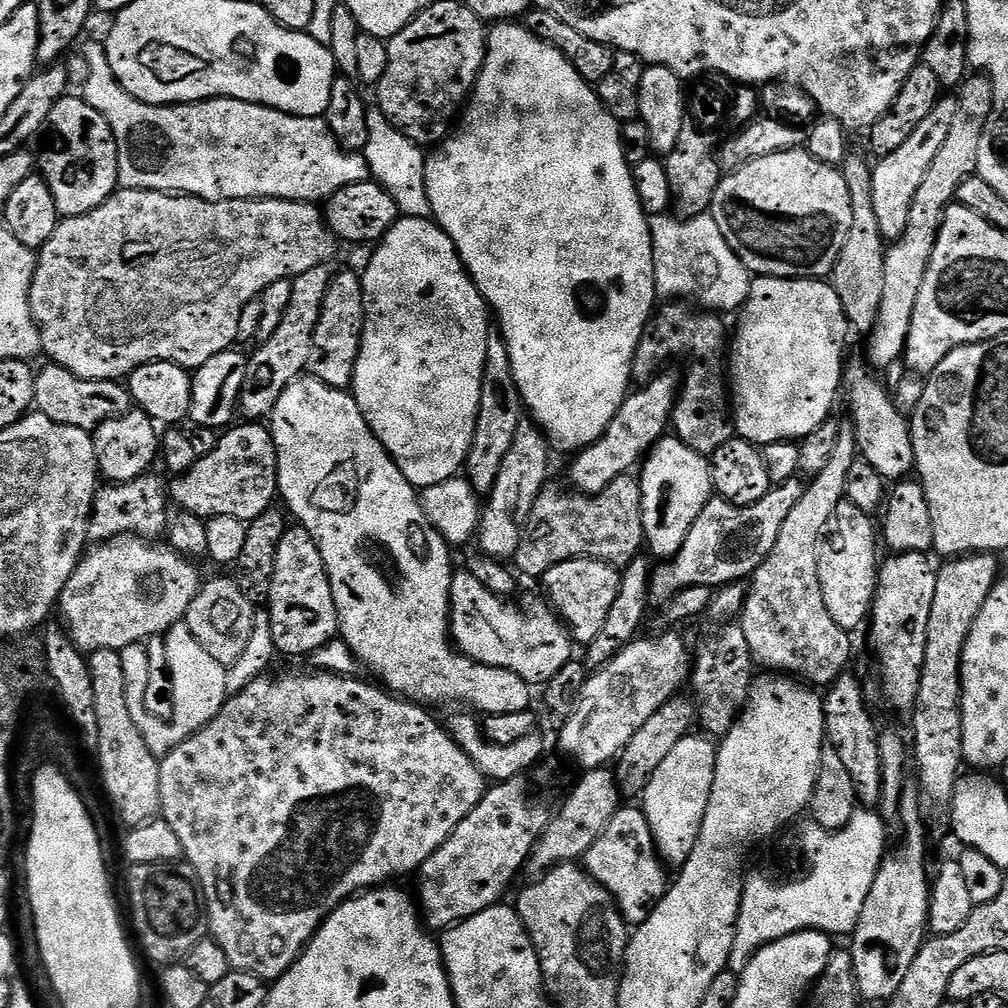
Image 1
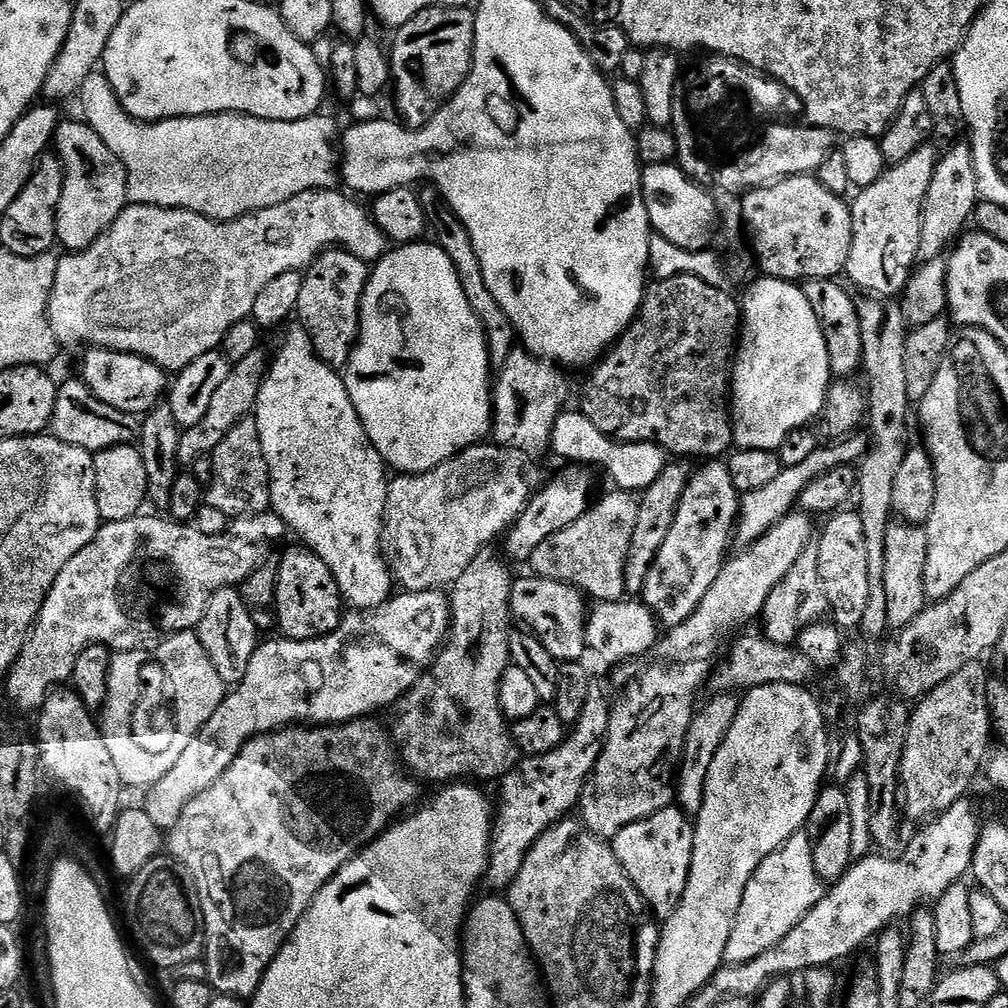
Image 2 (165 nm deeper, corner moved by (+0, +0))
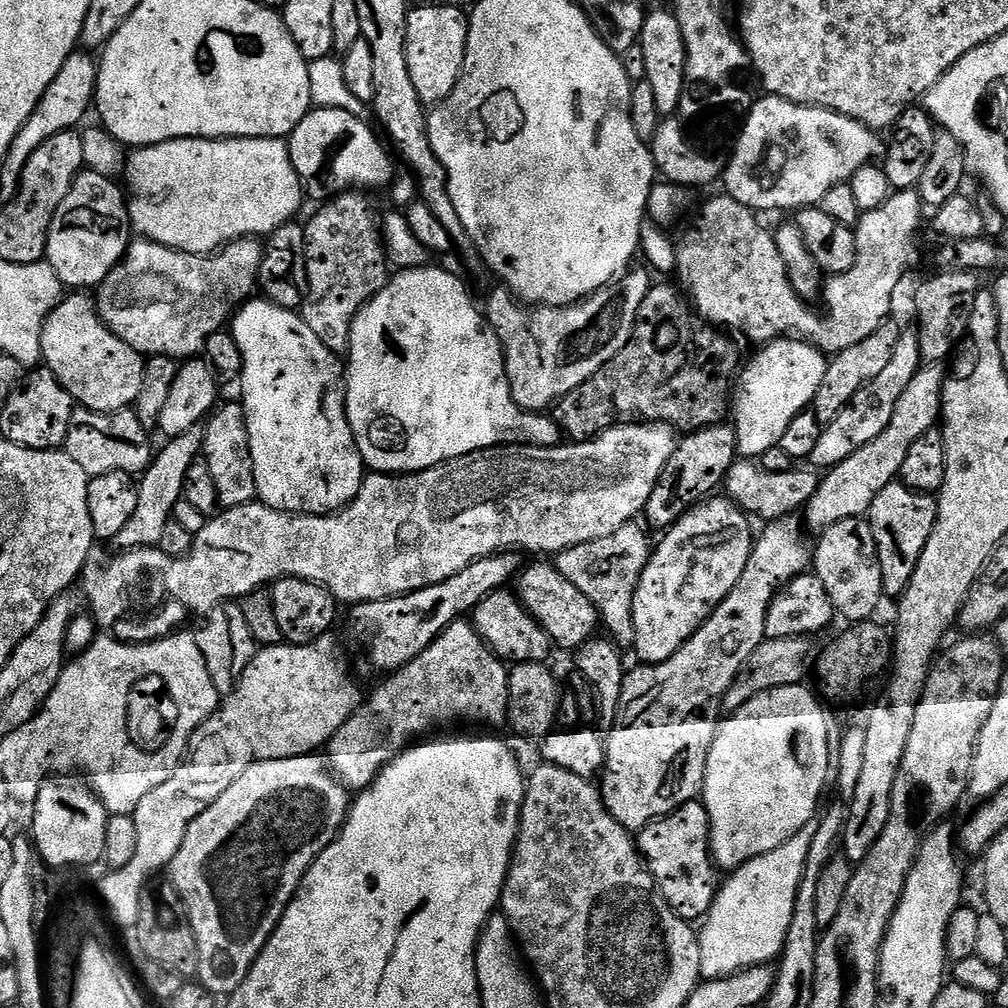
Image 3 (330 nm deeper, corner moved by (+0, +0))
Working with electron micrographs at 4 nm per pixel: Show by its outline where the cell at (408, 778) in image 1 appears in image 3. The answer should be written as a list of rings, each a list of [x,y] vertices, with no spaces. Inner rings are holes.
[[[313,754],[311,756],[263,760],[250,765],[246,774],[242,774],[242,778],[238,778],[238,782],[234,782],[234,786],[230,786],[230,790],[223,792],[218,798],[218,802],[211,804],[205,812],[198,814],[198,818],[194,818],[194,822],[190,822],[190,826],[186,830],[186,838],[182,842],[178,854],[174,854],[170,865],[170,873],[172,872],[170,884],[176,889],[177,894],[184,901],[184,909],[188,911],[196,939],[196,972],[199,983],[204,984],[206,990],[210,990],[217,998],[227,998],[234,990],[238,990],[238,986],[242,986],[242,982],[246,978],[246,974],[250,974],[258,954],[274,934],[286,906],[294,898],[306,870],[310,870],[310,866],[320,857],[322,850],[326,850],[326,846],[330,846],[336,841],[336,837],[339,836],[340,830],[344,826],[344,821],[348,818],[349,809],[349,789],[336,779],[327,763],[319,755]]]

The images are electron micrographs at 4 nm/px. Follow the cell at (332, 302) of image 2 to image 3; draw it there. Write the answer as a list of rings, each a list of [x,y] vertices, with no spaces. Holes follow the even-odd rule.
[[[356,190],[342,192],[321,203],[308,224],[303,225],[308,293],[302,305],[302,315],[306,326],[318,334],[322,346],[337,354],[347,353],[354,318],[388,285],[390,279],[390,265],[380,234],[378,216],[372,213],[372,204],[364,196],[367,195]]]

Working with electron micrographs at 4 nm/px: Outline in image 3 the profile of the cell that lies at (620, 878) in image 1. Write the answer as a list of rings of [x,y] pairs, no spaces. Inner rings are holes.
[[[699,799],[691,800],[669,816],[655,820],[638,833],[638,847],[648,872],[666,902],[683,920],[703,921],[718,891],[718,869],[712,859],[709,844],[710,822],[708,812]]]

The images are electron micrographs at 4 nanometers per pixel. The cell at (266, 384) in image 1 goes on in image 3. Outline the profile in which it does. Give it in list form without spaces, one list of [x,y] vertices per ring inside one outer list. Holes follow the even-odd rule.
[[[197,426],[186,430],[186,434],[178,434],[163,441],[164,449],[157,451],[152,457],[152,464],[139,477],[138,506],[130,517],[130,522],[118,530],[114,544],[117,549],[131,550],[134,548],[154,548],[162,542],[162,530],[166,522],[174,519],[176,503],[184,494],[186,470],[198,459],[204,451],[204,430]]]

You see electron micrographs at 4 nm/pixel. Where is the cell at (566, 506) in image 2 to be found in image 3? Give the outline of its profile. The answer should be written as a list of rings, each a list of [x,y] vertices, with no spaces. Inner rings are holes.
[[[516,550],[495,552],[492,556],[470,562],[466,570],[458,570],[458,574],[446,578],[446,582],[414,590],[405,596],[355,605],[351,609],[352,630],[366,640],[369,662],[384,672],[380,674],[391,674],[418,658],[418,654],[422,654],[422,650],[426,650],[446,626],[465,619],[491,592],[507,589],[508,583],[511,580],[513,583],[522,571],[520,556]]]

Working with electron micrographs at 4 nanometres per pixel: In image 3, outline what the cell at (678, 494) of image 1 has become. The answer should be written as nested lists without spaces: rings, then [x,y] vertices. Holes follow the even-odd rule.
[[[716,494],[705,498],[684,513],[684,517],[663,533],[664,541],[651,549],[648,565],[642,570],[638,590],[634,590],[634,634],[637,661],[640,664],[666,662],[710,618],[710,614],[723,602],[726,594],[734,590],[746,562],[750,562],[754,543],[753,521],[743,508],[739,508],[727,495]]]

